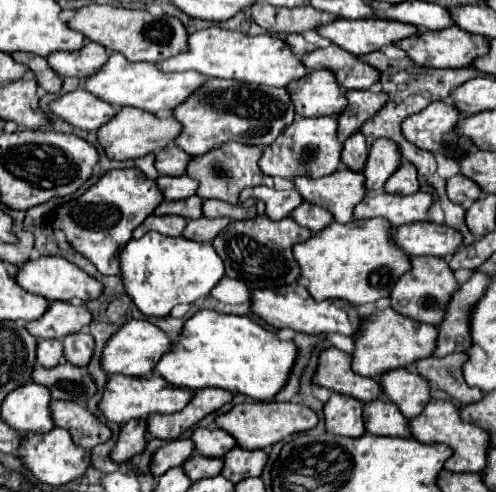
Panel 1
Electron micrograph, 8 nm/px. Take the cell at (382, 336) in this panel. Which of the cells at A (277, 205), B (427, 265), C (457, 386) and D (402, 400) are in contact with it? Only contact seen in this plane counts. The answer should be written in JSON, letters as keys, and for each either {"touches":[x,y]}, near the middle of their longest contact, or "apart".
{"A":"apart","B":{"touches":[413,318]},"C":{"touches":[420,359]},"D":{"touches":[394,370]}}

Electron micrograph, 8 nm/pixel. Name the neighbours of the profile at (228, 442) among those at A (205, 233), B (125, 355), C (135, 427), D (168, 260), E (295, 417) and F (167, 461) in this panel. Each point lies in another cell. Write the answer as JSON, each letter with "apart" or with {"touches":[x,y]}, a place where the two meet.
{"A":"apart","B":"apart","C":"apart","D":"apart","E":{"touches":[227,433]},"F":{"touches":[193,444]}}

